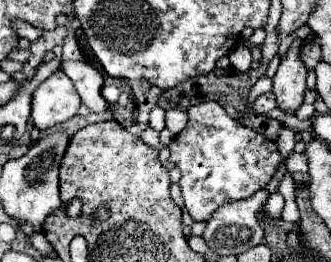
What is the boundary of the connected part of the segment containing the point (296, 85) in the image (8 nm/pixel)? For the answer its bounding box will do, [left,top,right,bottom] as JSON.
[273,39,307,115]

